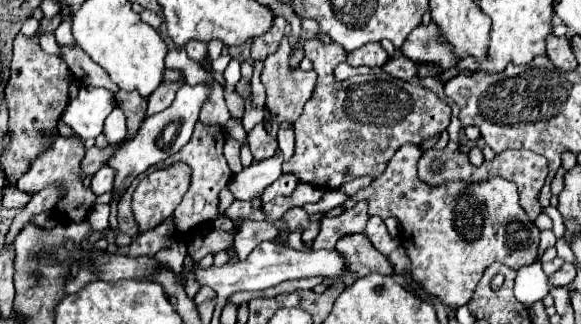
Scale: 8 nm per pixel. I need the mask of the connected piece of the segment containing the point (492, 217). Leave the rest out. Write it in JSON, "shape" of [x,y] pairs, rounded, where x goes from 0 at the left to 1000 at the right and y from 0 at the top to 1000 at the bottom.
{"shape":[[[694,444],[680,481],[670,494],[666,525],[649,543],[632,580],[621,580],[614,599],[608,599],[601,617],[587,630],[590,648],[608,642],[614,623],[628,617],[635,636],[635,667],[680,667],[690,698],[690,753],[701,772],[701,790],[707,802],[711,827],[711,864],[731,889],[731,901],[756,914],[756,926],[773,951],[790,951],[804,938],[814,914],[814,889],[824,877],[831,833],[849,815],[876,815],[886,833],[897,821],[917,815],[924,802],[924,765],[928,765],[928,704],[910,679],[904,648],[893,636],[890,574],[869,549],[849,543],[831,562],[766,562],[759,574],[735,574],[718,543],[718,500],[721,500],[721,451],[714,444]]]}

